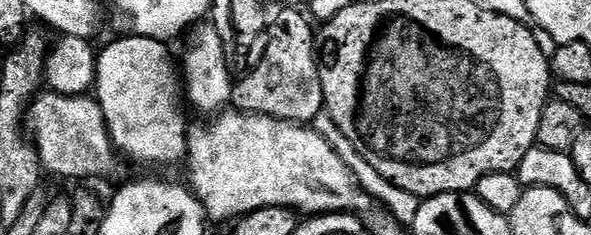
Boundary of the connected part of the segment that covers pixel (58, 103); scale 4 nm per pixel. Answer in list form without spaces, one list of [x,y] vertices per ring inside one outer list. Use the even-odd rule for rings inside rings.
[[[48,90],[36,97],[32,101],[30,109],[30,132],[34,137],[36,145],[36,153],[40,155],[40,167],[45,173],[53,172],[56,176],[69,176],[72,180],[84,180],[87,176],[108,176],[116,168],[116,160],[118,161],[118,153],[112,146],[112,136],[108,132],[108,124],[104,121],[104,112],[100,108],[100,101],[93,98],[91,95],[85,94],[82,96],[63,96],[57,92]]]

